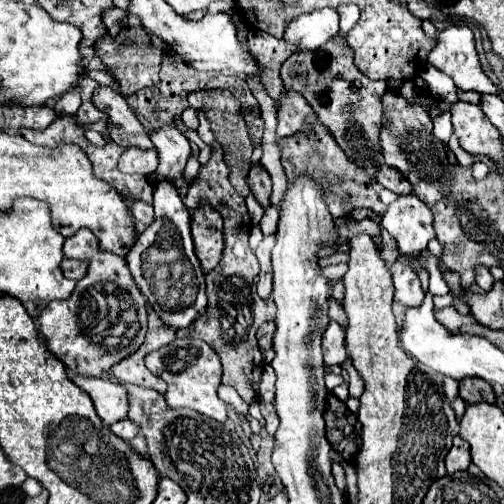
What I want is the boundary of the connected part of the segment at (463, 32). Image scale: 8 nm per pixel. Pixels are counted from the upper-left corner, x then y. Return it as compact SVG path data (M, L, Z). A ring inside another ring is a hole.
M466 25L440 31L438 45L428 53L428 63L450 75L456 87L464 91L496 93L496 85L484 75L480 67L474 35Z

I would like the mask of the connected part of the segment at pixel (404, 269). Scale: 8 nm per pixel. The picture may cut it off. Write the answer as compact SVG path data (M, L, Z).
M396 261L390 267L390 273L394 281L394 299L406 307L420 307L424 301L424 291L420 287L420 279L416 271Z

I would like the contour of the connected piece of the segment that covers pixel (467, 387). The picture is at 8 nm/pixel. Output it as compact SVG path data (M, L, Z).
M460 381L460 397L468 401L468 405L474 405L480 401L486 401L486 403L496 401L492 385L488 385L486 381Z

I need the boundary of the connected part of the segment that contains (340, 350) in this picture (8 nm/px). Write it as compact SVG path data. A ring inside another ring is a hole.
M330 321L324 337L322 337L322 349L324 349L324 363L328 367L340 365L346 359L346 347L344 347L344 329Z

